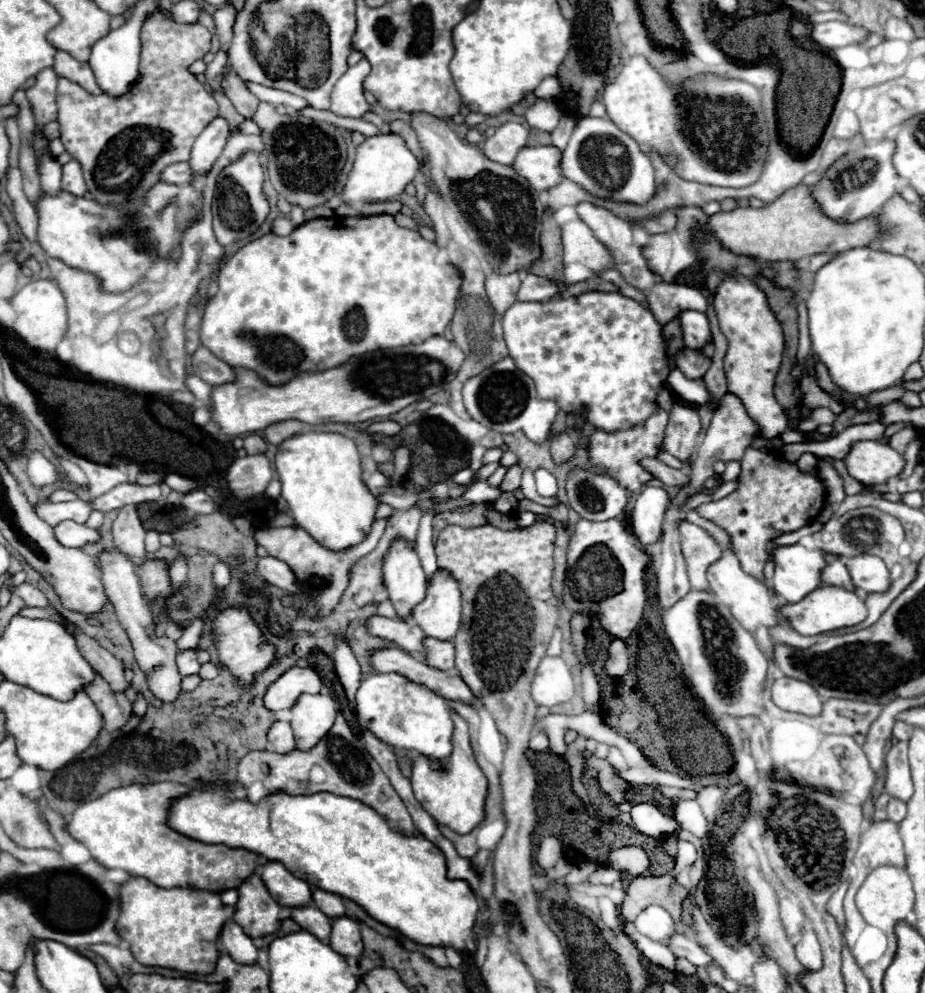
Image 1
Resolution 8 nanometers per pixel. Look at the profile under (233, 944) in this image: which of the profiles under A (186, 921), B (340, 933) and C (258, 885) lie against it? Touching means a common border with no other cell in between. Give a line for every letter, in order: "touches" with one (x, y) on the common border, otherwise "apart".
A: touches (220, 934)
B: apart
C: touches (242, 930)

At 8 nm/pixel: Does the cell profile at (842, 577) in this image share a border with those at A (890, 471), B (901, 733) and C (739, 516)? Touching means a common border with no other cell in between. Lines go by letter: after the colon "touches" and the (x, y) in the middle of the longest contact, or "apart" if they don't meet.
A: apart
B: apart
C: apart

